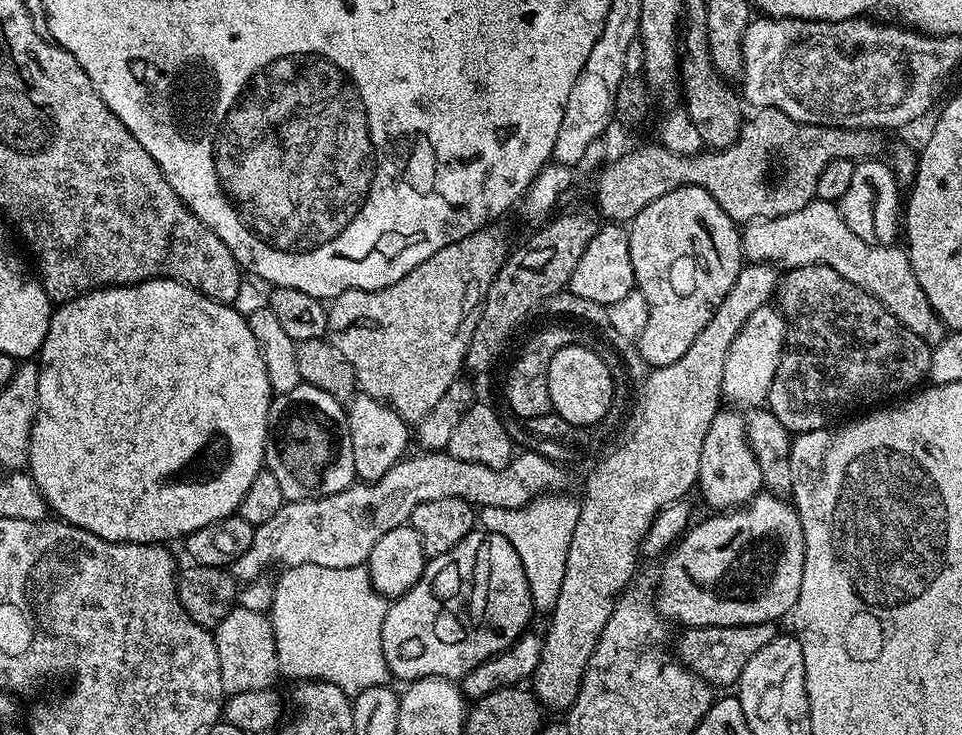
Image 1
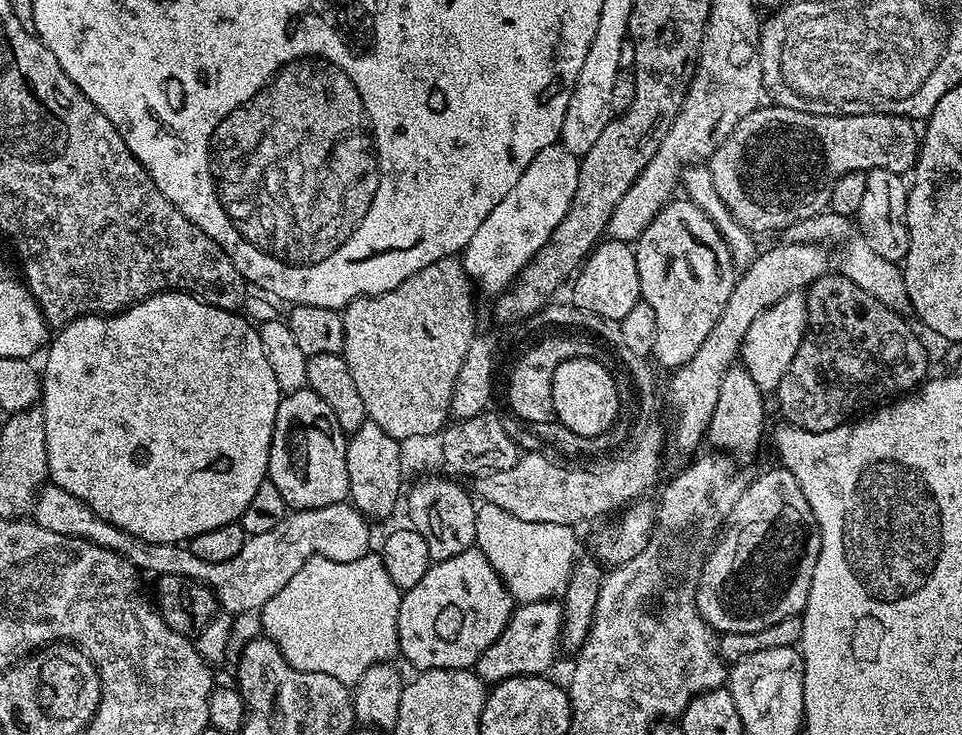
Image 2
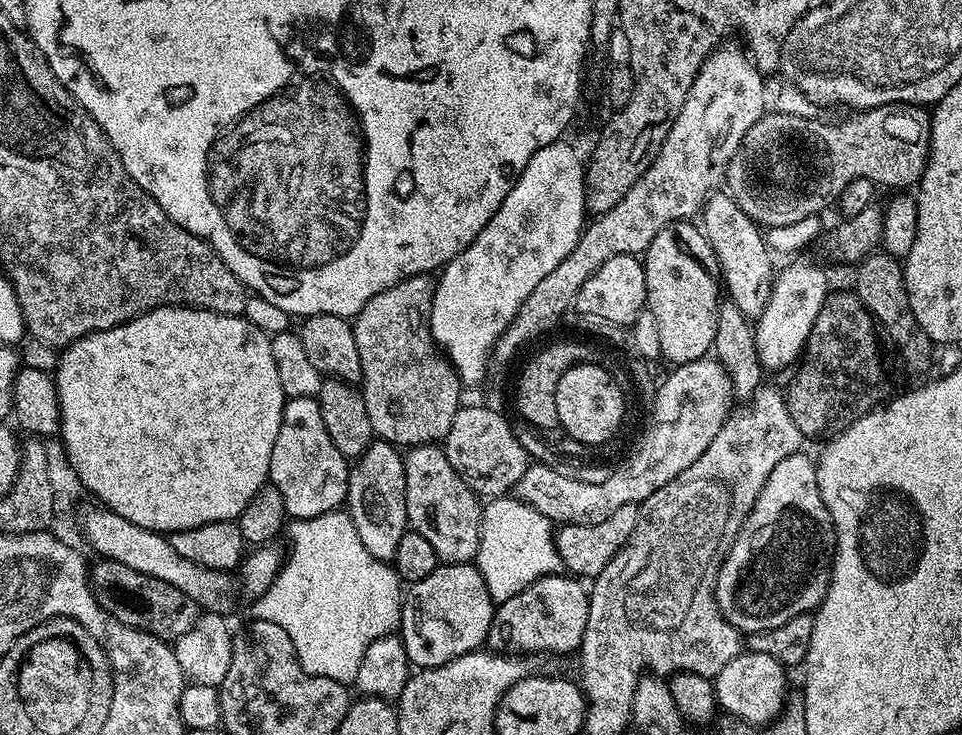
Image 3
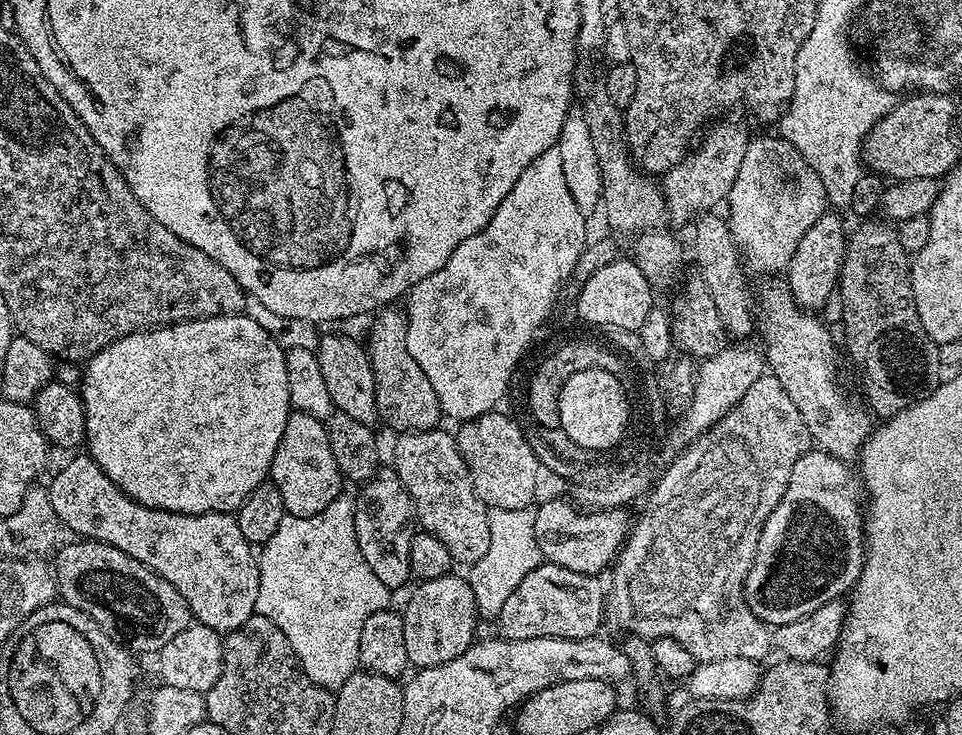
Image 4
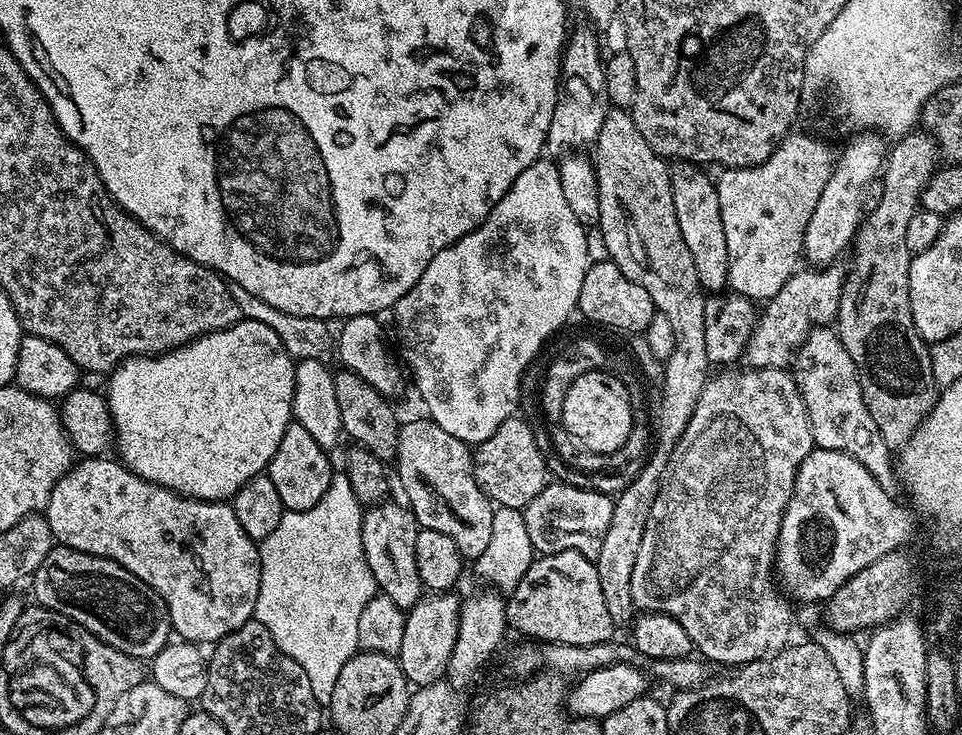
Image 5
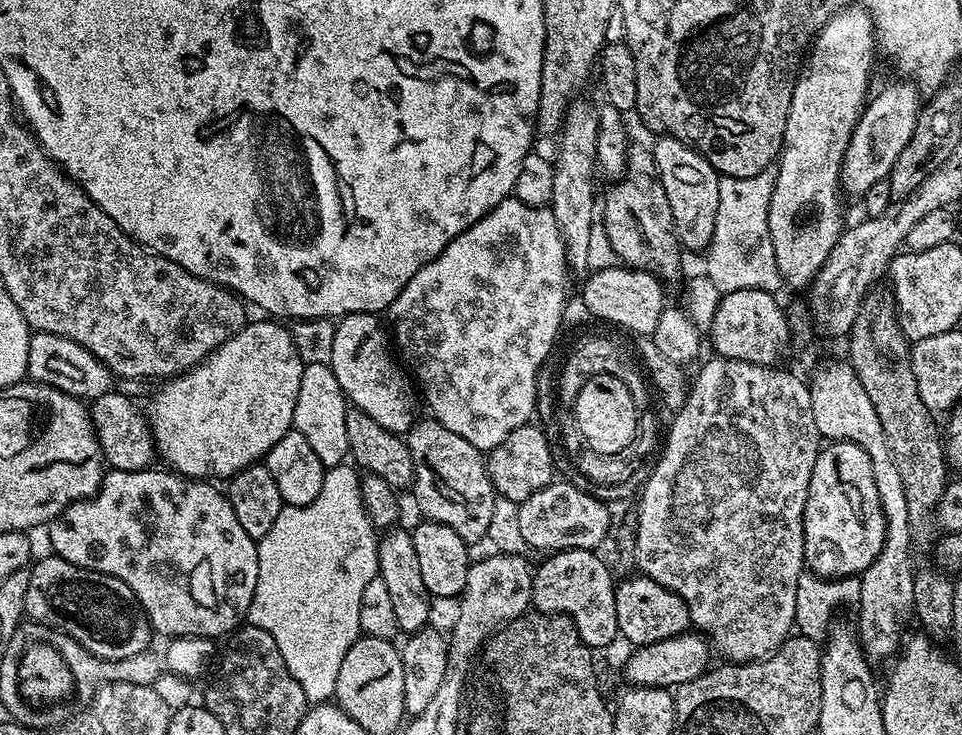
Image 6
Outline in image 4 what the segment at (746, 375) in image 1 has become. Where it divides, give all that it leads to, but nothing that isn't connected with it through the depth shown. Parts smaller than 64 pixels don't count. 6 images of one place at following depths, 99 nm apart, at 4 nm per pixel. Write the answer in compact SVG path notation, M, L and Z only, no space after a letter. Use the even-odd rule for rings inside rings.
M825 211L824 216L818 218L818 222L814 222L814 226L810 226L810 230L806 230L806 234L802 234L802 242L798 242L798 250L794 250L794 258L790 258L786 269L788 289L792 291L792 297L801 309L820 310L816 308L822 307L831 296L833 299L834 293L837 291L846 243L846 231L844 232L844 224L839 218L841 217L835 211Z

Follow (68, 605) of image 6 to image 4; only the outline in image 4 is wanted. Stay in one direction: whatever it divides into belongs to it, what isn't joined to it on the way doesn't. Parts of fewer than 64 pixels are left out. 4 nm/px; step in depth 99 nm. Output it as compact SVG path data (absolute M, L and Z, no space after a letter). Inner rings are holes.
M76 538L73 541L73 544L66 545L64 549L61 547L55 553L54 575L59 599L82 610L82 614L89 616L107 636L123 642L133 653L158 654L176 634L182 633L193 623L192 611L190 606L186 606L186 598L182 598L182 594L178 594L178 590L166 582L166 578L138 562L138 558L130 558L130 554L118 550L118 546L110 546L101 540Z

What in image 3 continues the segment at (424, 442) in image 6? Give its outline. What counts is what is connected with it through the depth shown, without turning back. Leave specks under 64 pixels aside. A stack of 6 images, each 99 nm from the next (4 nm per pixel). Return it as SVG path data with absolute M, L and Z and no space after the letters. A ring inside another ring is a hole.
M417 444L403 453L406 470L406 514L411 531L422 534L434 546L437 561L467 564L475 561L480 541L481 501L450 466L443 447Z

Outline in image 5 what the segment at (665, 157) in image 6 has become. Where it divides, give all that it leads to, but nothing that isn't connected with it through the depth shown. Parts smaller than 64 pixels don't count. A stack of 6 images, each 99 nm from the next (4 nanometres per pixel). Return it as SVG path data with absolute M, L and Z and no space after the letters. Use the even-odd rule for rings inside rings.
M691 162L673 163L671 169L674 214L678 214L678 230L682 230L682 238L690 249L690 258L694 258L694 270L698 270L700 285L709 293L723 293L728 288L728 255L716 181L704 173L707 171L701 165Z

